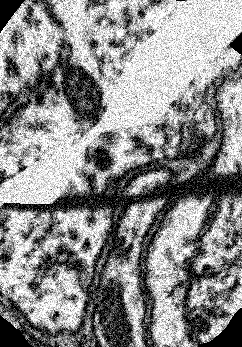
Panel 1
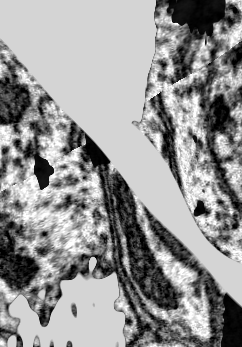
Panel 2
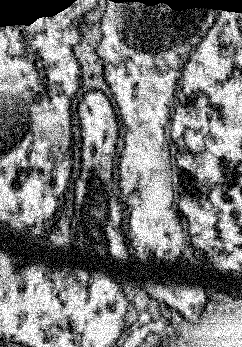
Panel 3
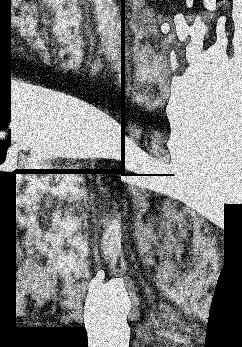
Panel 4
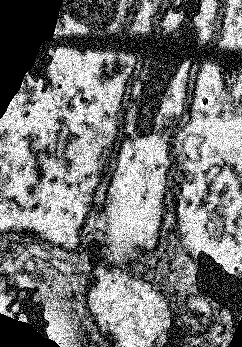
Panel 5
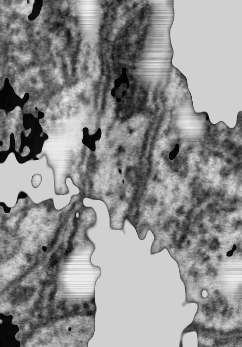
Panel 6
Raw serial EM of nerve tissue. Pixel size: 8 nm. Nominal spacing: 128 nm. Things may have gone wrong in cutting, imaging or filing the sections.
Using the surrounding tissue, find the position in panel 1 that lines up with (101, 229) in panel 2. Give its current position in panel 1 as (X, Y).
(90, 218)

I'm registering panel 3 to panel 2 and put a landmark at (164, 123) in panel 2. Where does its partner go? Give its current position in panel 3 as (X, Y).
(120, 207)

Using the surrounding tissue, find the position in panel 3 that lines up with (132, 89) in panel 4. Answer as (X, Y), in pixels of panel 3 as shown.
(120, 110)

